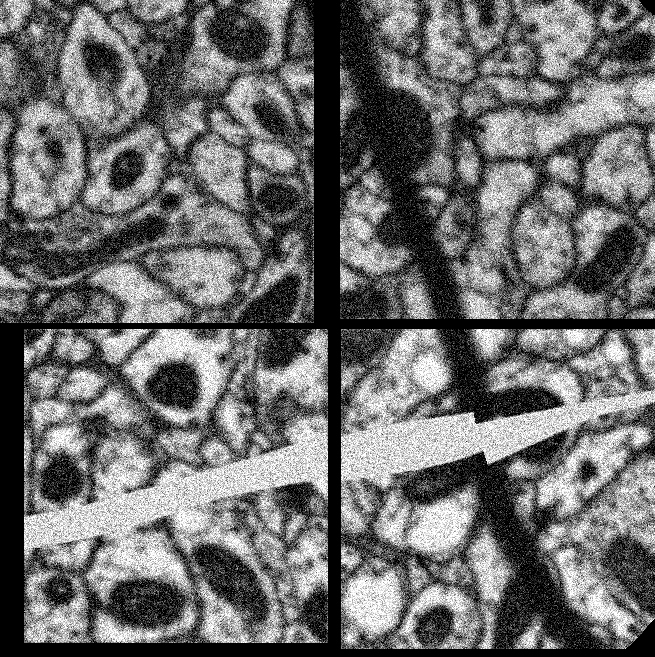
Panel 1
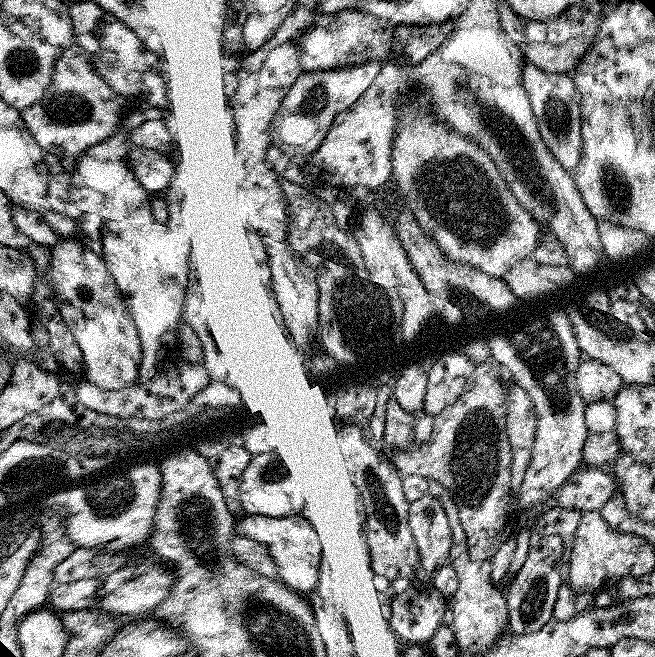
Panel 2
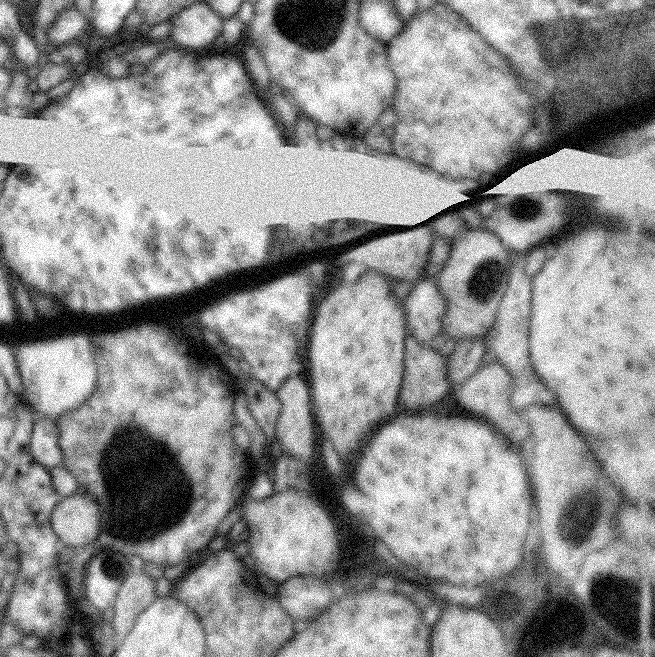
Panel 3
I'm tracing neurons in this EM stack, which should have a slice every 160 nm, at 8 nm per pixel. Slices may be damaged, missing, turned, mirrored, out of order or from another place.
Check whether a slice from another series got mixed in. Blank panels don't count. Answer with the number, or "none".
3

